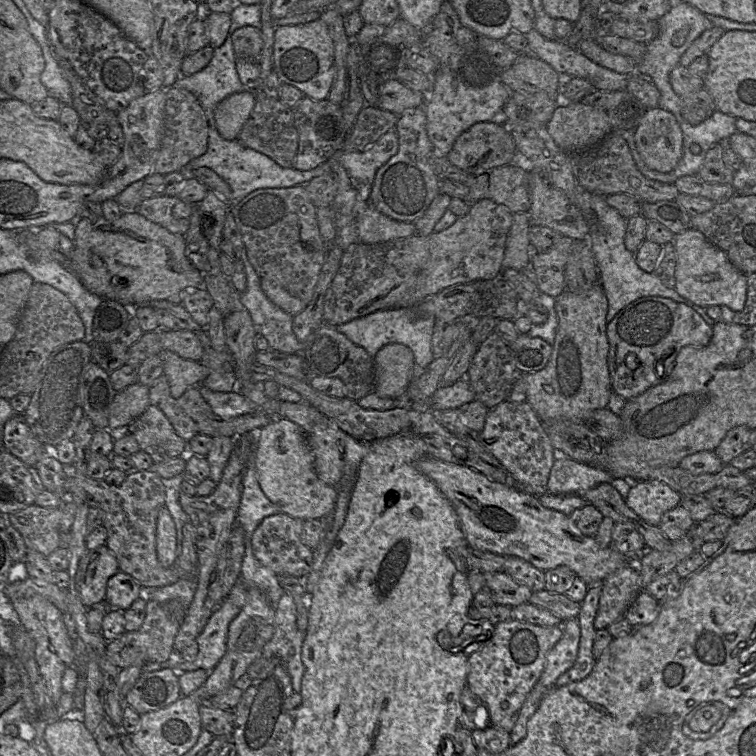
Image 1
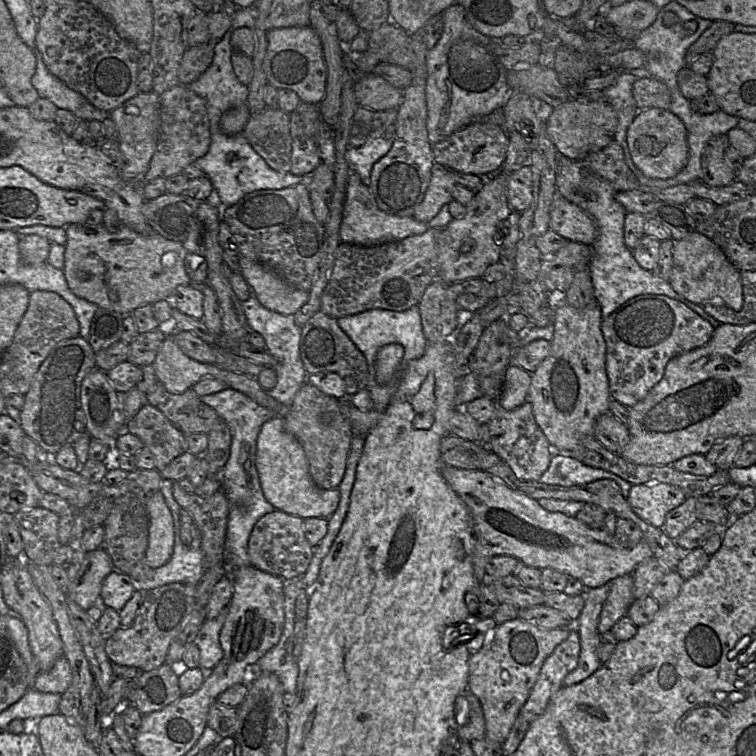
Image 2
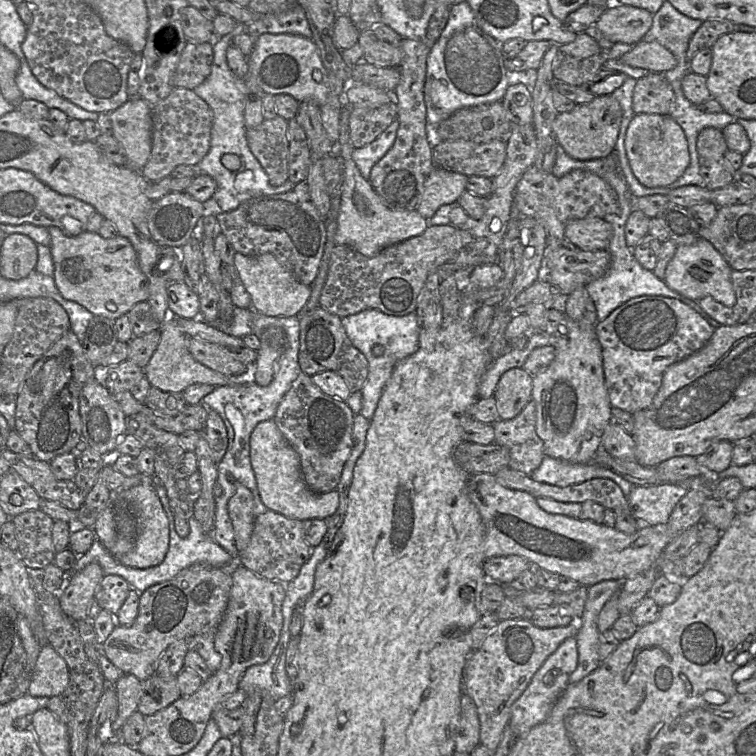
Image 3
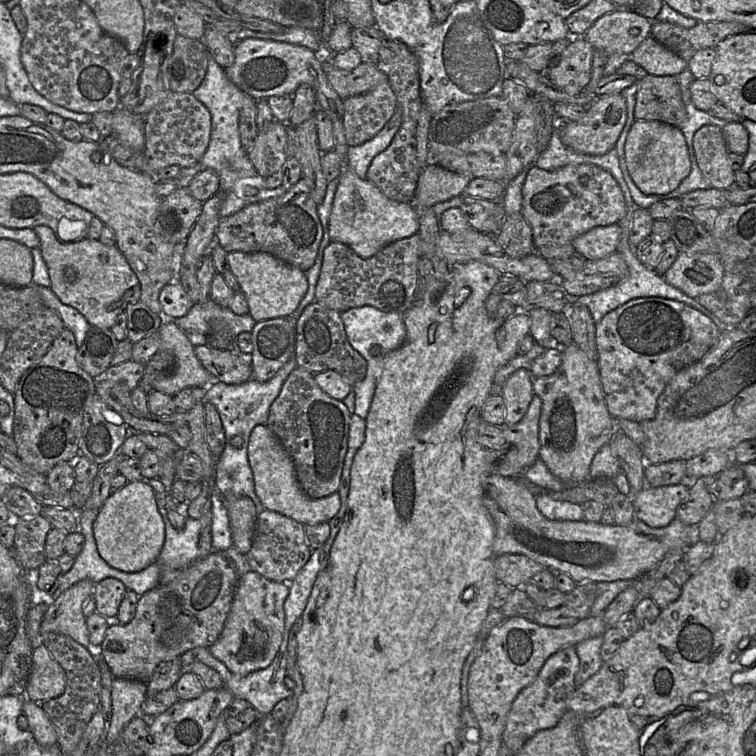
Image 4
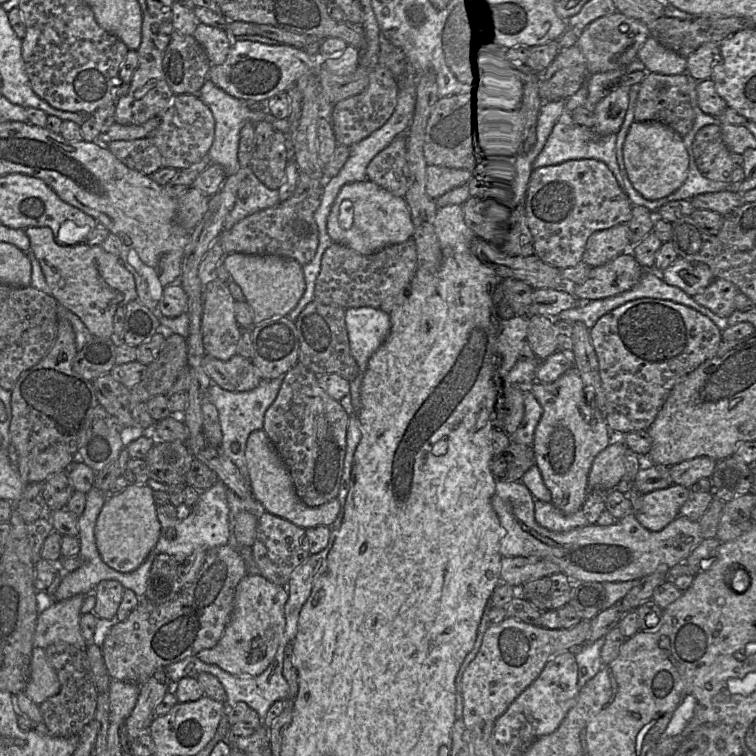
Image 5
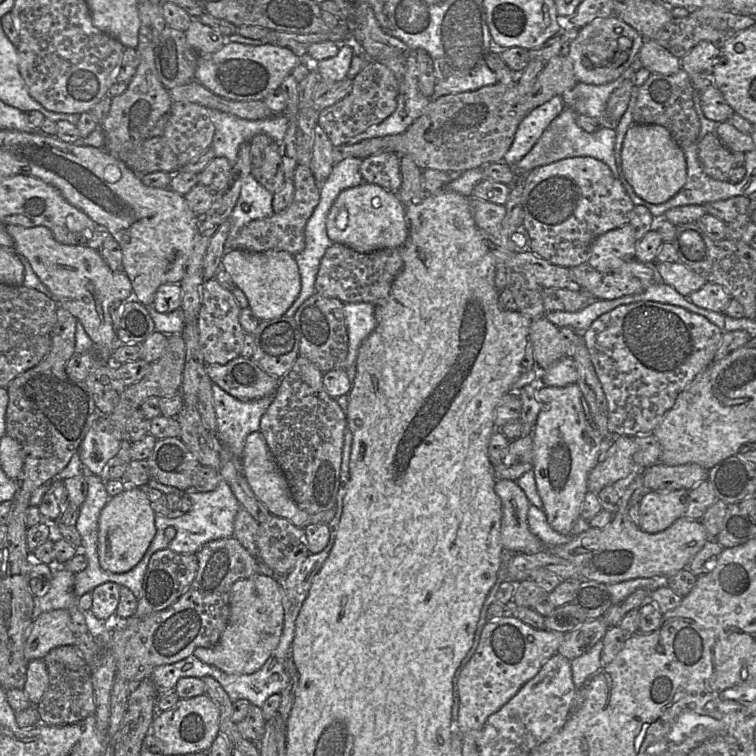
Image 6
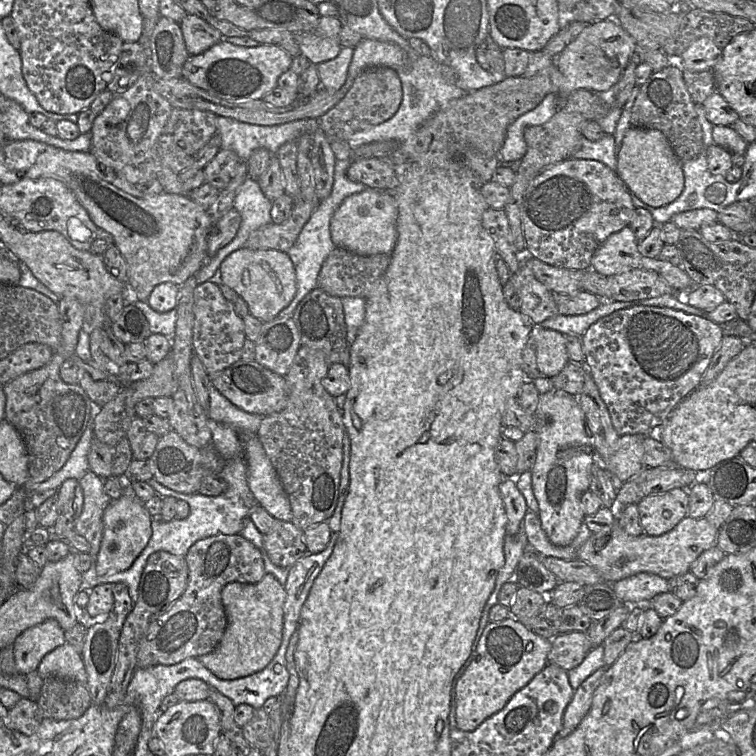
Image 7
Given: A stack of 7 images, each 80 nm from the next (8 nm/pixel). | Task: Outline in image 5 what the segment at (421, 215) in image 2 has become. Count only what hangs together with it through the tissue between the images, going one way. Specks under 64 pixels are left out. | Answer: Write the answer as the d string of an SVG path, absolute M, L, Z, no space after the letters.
M427 165L426 192L437 199L446 192L472 179L472 169L457 169L440 165Z

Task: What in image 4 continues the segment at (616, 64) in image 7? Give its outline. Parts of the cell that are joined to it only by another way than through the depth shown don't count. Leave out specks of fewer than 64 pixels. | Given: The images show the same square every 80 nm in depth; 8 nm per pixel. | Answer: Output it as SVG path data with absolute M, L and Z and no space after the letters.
M616 8L614 11L599 17L586 31L584 38L595 51L603 51L607 55L631 53L651 35L652 22L633 8Z

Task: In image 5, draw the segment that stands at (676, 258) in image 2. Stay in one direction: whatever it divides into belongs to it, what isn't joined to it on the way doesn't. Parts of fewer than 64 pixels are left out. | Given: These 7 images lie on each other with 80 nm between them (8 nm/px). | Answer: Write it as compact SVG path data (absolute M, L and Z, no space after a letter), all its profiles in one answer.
M679 256L658 273L667 284L680 288L691 297L702 293L715 280L709 266L701 262L689 262Z

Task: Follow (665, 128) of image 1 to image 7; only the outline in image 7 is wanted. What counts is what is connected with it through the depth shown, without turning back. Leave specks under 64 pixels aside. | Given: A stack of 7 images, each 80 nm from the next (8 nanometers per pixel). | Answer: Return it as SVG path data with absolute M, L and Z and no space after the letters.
M631 126L625 133L616 157L616 174L630 193L647 205L659 208L673 202L683 191L683 163L659 130Z

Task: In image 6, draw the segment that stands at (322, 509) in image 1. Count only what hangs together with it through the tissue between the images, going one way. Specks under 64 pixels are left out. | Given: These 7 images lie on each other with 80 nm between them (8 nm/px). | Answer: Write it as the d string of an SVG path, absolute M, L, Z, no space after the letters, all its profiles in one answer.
M260 431L252 432L246 438L242 454L243 474L255 494L264 504L270 514L285 518L295 526L304 529L311 524L328 524L336 514L336 508L331 508L316 514L309 514L301 510L292 498L285 475L274 460L263 434Z

